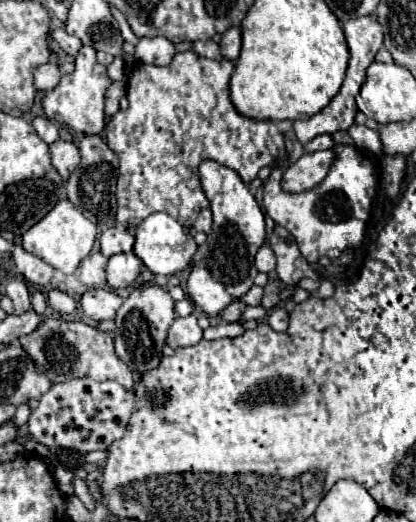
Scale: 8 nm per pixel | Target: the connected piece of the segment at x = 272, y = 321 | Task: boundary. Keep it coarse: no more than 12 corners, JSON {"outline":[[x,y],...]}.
{"outline":[[273,308],[267,324],[275,332],[289,328],[289,314],[285,308]]}

